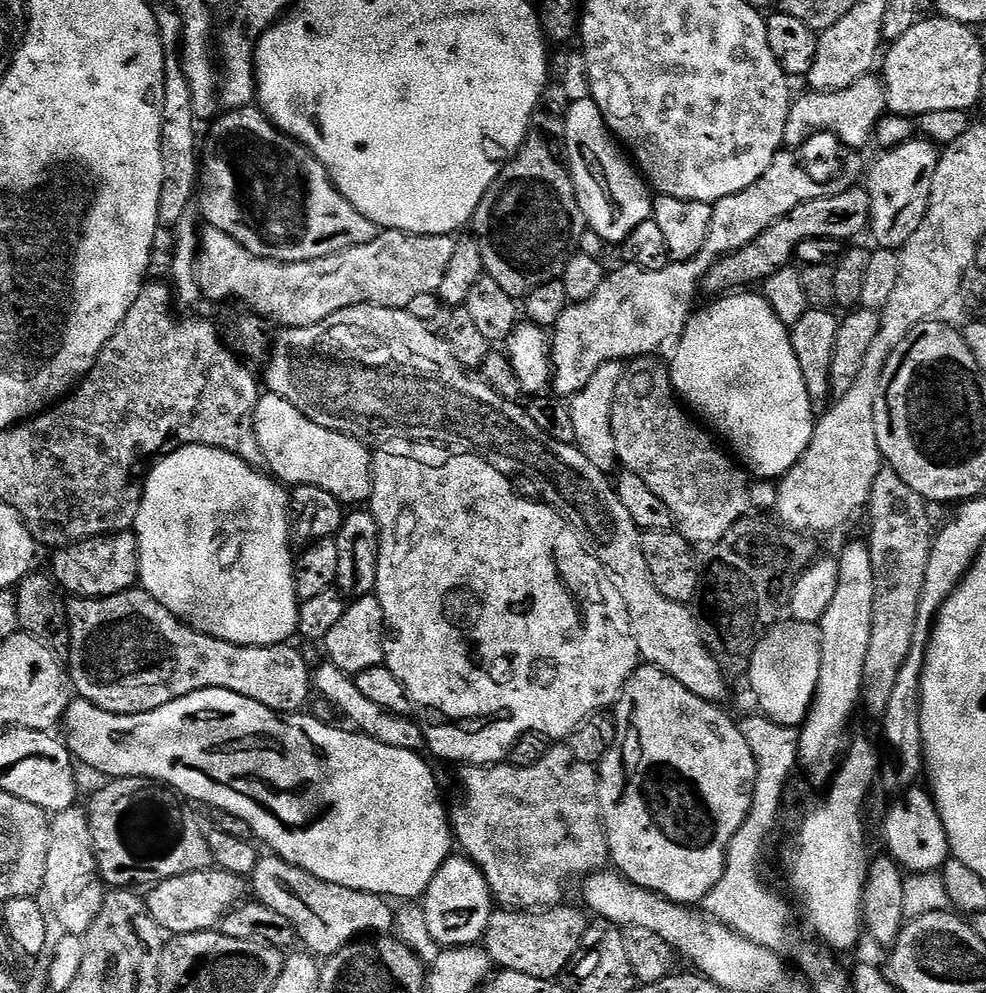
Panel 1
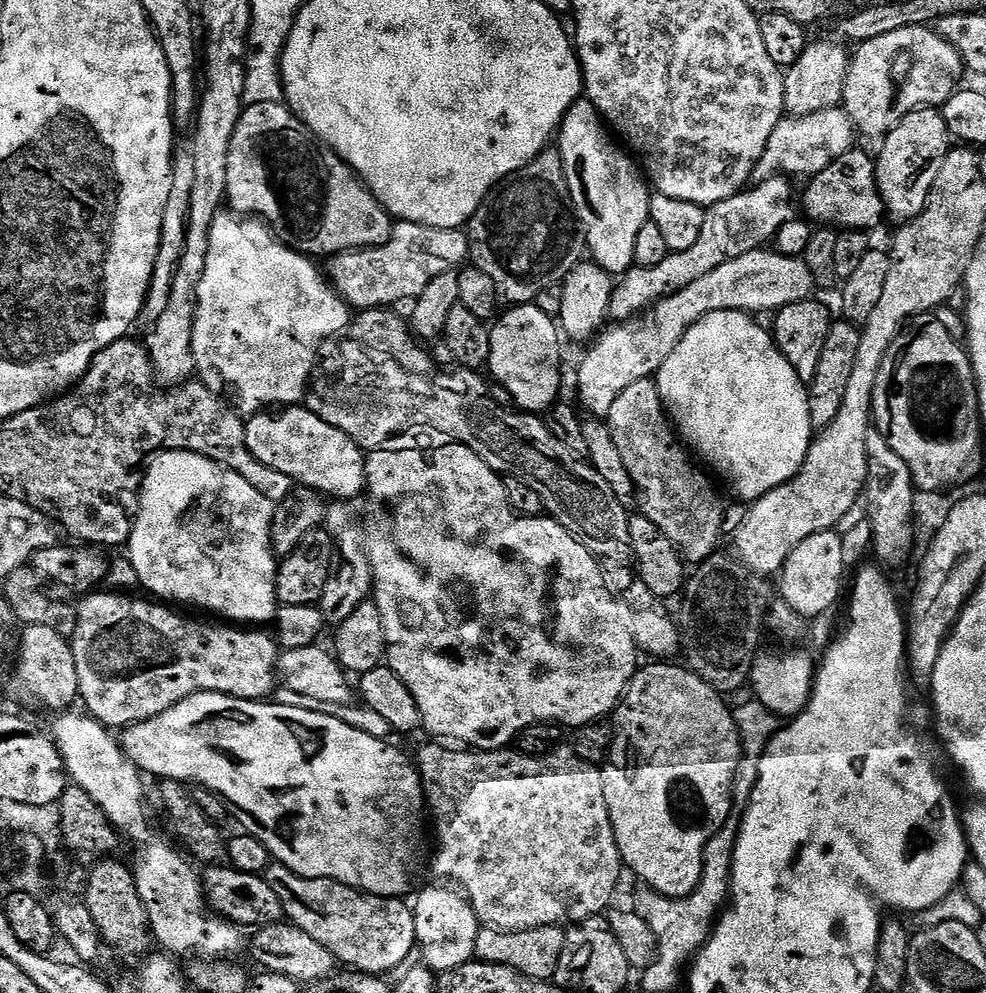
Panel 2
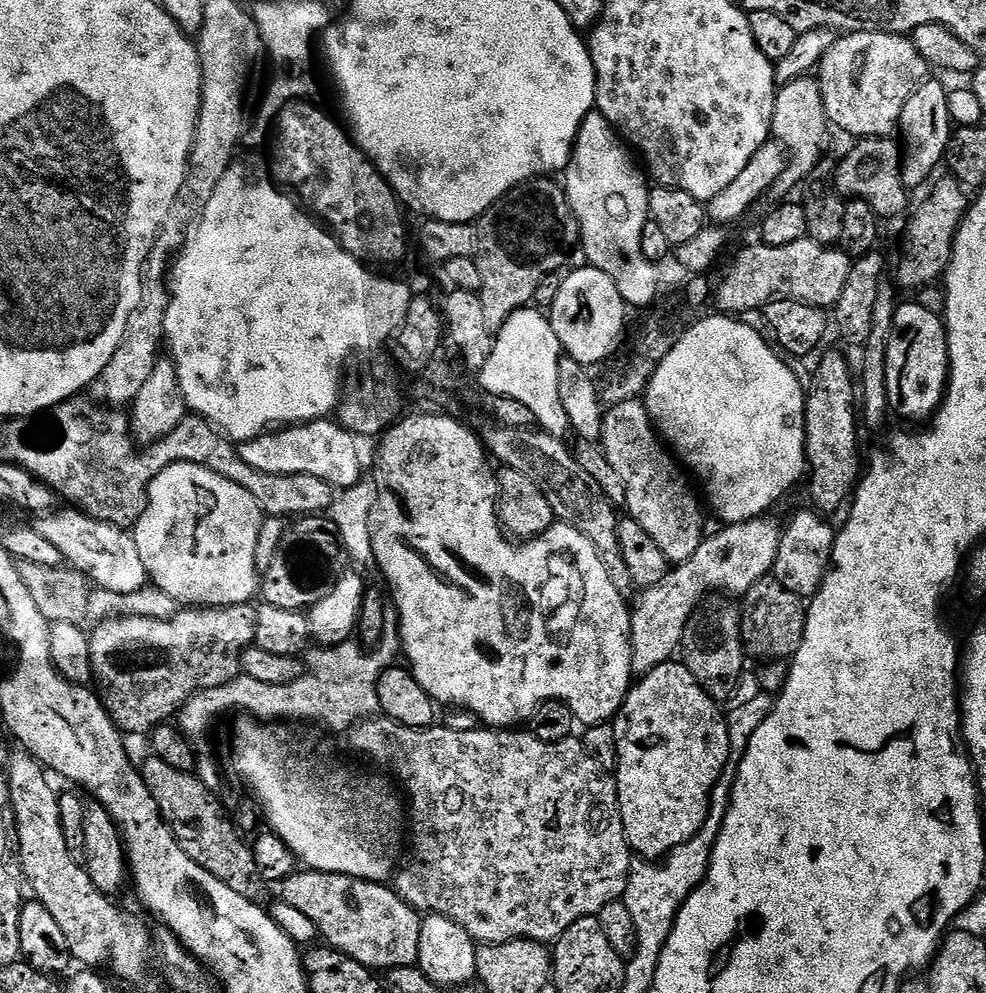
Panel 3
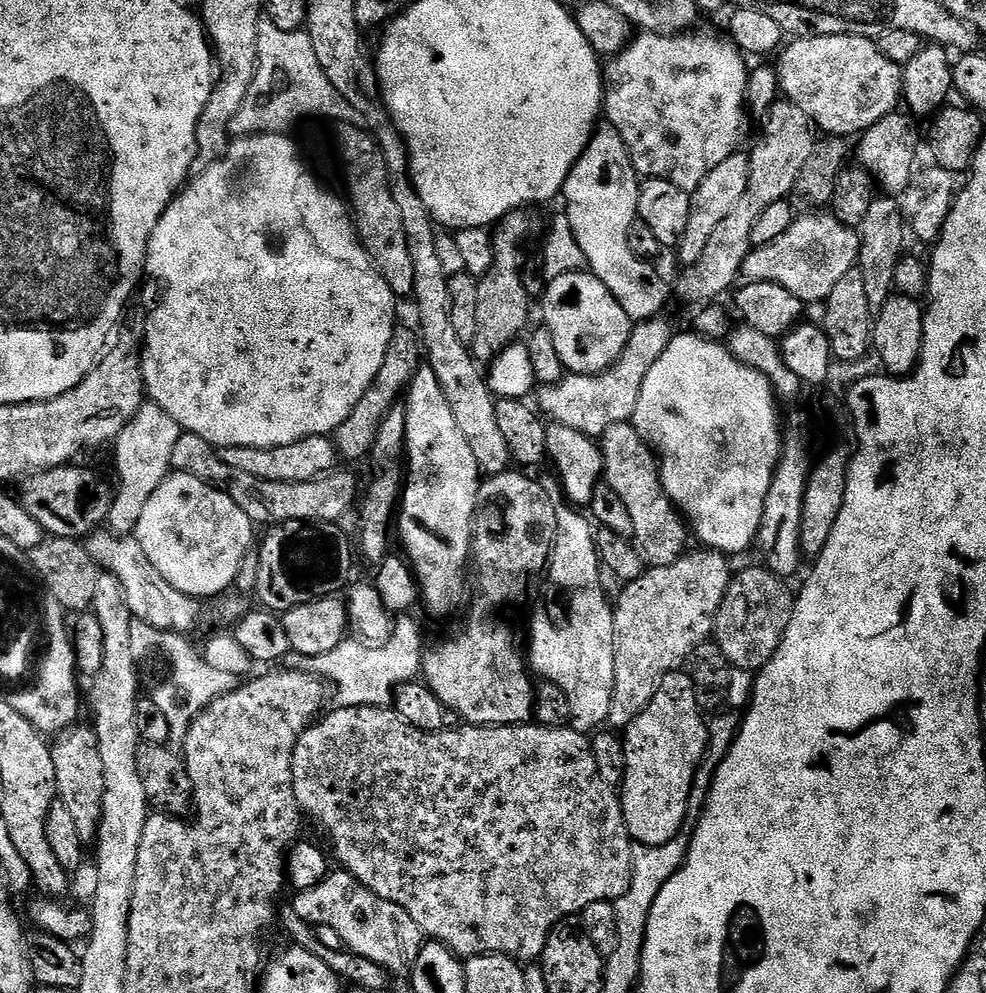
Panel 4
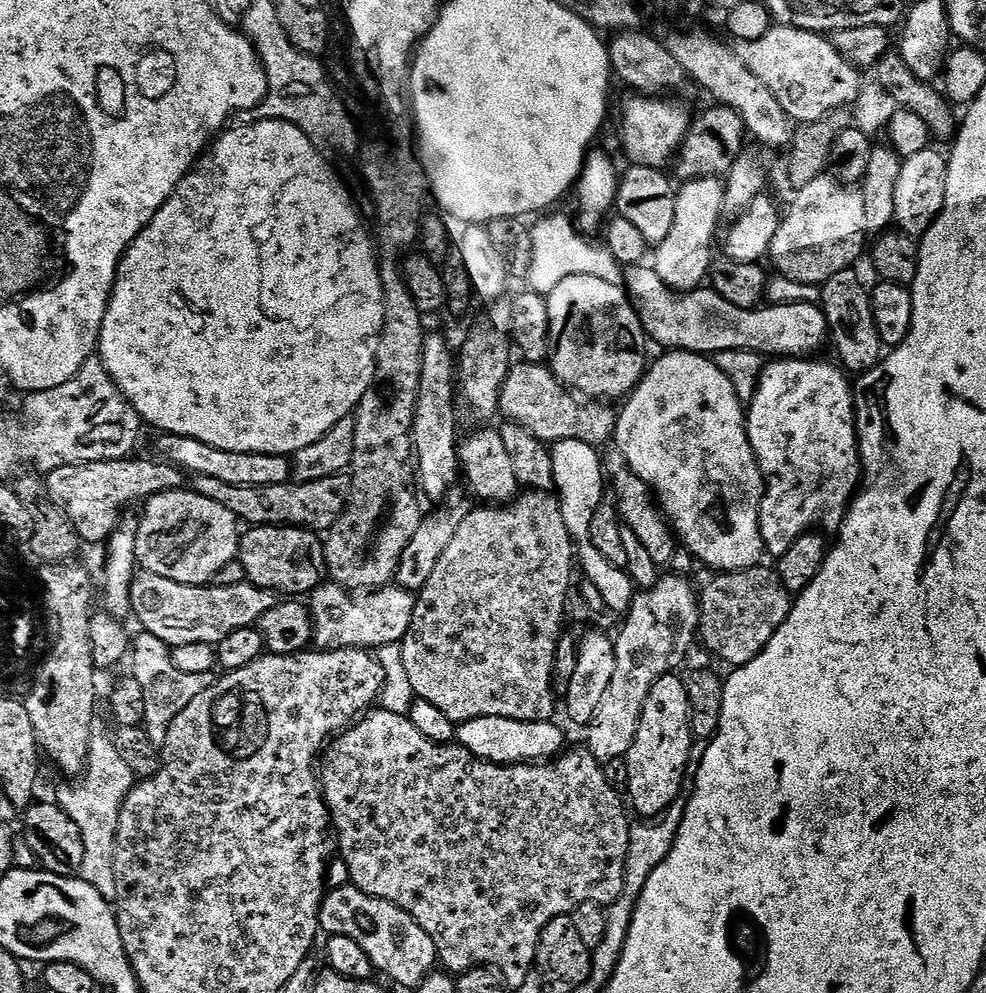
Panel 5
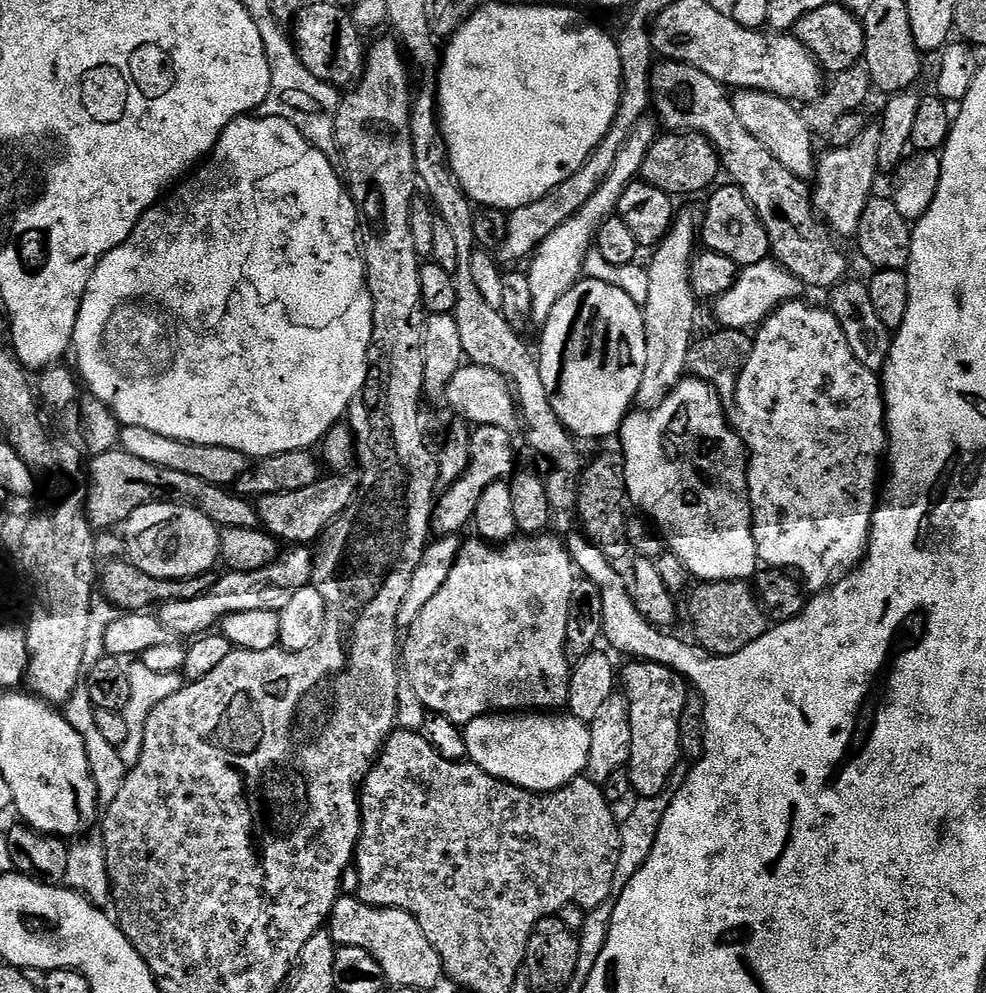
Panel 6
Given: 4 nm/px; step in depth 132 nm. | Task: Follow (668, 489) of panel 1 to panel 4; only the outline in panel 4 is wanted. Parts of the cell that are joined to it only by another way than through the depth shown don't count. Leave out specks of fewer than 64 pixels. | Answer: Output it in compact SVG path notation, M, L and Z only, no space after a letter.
M631 422L611 426L598 443L604 454L603 479L626 502L634 522L634 540L641 553L657 568L678 562L689 547L690 528L664 489L656 453Z

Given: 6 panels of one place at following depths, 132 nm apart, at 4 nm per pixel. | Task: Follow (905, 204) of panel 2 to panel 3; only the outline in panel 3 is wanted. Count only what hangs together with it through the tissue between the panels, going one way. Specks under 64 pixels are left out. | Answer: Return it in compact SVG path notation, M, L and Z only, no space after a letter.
M925 79L916 92L910 94L900 115L898 125L898 136L902 141L900 173L902 174L902 182L910 190L922 187L928 179L931 181L933 179L932 171L939 164L941 167L945 163L948 143L954 131L954 123L948 105L949 89L943 88L938 81L932 79Z

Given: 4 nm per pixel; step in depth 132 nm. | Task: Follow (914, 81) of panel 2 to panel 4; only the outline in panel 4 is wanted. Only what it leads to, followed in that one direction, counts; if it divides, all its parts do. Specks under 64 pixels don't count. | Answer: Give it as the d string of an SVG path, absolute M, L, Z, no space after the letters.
M805 36L793 39L791 43L779 53L780 90L790 103L802 110L802 114L812 119L821 133L856 138L891 112L897 111L904 91L904 74L901 65L890 62L890 58L882 54L879 43L873 37Z

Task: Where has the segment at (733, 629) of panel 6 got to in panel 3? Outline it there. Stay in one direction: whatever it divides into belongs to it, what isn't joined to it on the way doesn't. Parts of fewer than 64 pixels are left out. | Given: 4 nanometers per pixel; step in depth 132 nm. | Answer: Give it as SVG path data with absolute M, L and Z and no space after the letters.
M767 576L755 583L743 597L742 640L749 657L762 660L788 660L796 652L805 634L807 607L803 597L786 589L775 577Z

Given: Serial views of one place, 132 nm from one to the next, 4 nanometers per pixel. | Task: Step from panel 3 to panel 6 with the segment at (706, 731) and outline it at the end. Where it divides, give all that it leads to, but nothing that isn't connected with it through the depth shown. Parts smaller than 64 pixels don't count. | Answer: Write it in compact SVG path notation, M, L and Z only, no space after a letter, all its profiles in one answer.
M628 662L622 668L622 695L628 702L628 721L632 735L632 753L626 765L630 774L633 793L637 797L657 796L669 787L668 779L674 766L681 763L679 719L682 717L683 707L686 706L690 695L689 685L684 677L679 676L673 668L665 664L650 664L647 662Z

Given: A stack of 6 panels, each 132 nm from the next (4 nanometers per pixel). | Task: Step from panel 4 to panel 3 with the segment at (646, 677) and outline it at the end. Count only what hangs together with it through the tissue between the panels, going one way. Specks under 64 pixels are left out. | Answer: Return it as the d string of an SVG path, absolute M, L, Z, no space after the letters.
M755 518L721 527L721 532L713 536L711 533L700 543L689 560L669 570L662 582L639 593L636 604L634 600L630 608L633 673L649 672L651 668L669 663L677 655L688 620L709 594L745 594L772 572L782 528L779 523L776 525L774 521L766 519Z

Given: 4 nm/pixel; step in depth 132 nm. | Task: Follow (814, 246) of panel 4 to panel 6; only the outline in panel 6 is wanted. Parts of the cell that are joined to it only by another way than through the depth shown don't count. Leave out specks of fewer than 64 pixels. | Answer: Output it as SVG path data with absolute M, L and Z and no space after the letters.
M868 126L848 146L832 148L825 156L819 157L814 173L814 187L811 189L812 207L816 209L816 215L837 237L855 237L858 226L862 222L862 210L866 208L869 200L873 199L872 187L875 186L876 176L878 177L880 172L878 166L879 137L879 127Z

